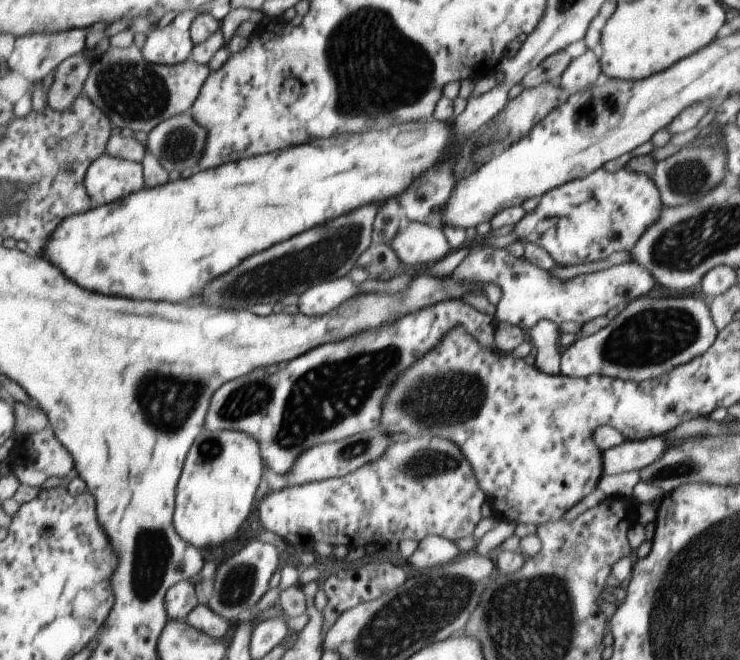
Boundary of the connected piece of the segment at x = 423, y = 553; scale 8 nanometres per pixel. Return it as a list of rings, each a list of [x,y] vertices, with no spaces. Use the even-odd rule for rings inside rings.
[[[430,536],[428,540],[421,540],[418,548],[412,553],[406,562],[411,564],[416,570],[432,568],[433,566],[451,563],[461,554],[456,542],[448,538]]]

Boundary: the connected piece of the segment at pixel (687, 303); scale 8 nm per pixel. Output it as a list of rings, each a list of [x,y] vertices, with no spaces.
[[[641,296],[622,307],[618,316],[604,326],[600,332],[580,338],[568,348],[563,349],[561,356],[561,373],[564,376],[584,378],[587,376],[609,376],[625,381],[645,381],[665,375],[673,368],[680,367],[697,356],[705,354],[713,346],[719,330],[712,322],[708,306],[702,298],[659,298]]]

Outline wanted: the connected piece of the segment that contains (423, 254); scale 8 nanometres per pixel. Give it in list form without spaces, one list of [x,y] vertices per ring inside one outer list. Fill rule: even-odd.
[[[411,221],[405,229],[398,229],[392,246],[408,268],[431,266],[452,252],[440,226]]]

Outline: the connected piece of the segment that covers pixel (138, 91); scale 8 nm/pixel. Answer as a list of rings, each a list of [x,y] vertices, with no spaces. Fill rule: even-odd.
[[[134,44],[127,48],[106,46],[86,80],[85,93],[108,113],[116,130],[130,127],[151,133],[162,122],[192,112],[212,72],[193,57],[185,63],[162,65],[150,62],[143,48]]]

